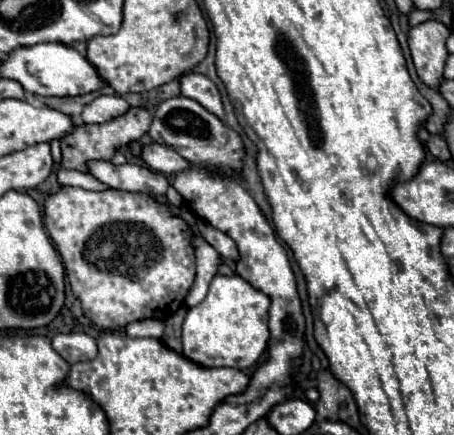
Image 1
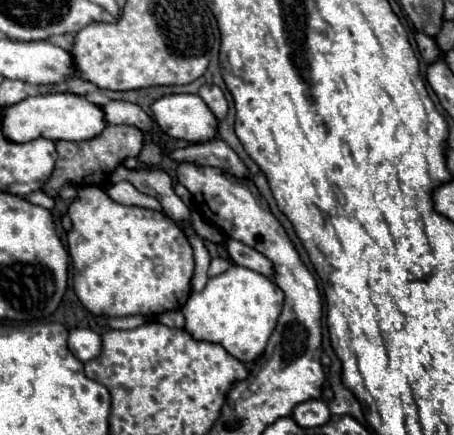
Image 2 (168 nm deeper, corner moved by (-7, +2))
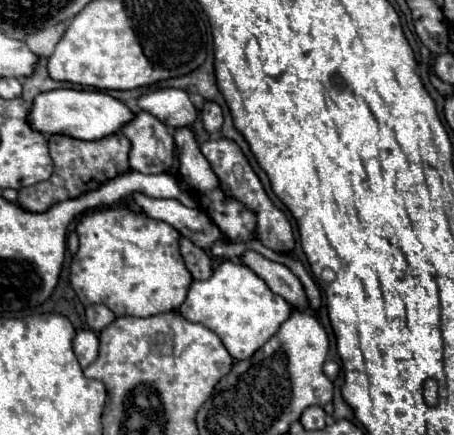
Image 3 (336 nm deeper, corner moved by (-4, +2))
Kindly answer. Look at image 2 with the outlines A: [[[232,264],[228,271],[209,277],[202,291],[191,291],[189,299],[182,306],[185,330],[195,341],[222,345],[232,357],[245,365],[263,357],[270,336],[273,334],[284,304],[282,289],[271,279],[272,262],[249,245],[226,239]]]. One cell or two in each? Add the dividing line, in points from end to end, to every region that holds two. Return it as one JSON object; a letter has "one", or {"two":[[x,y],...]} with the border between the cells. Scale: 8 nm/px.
{"A":{"two":[[232,263],[251,268],[270,278]]}}

